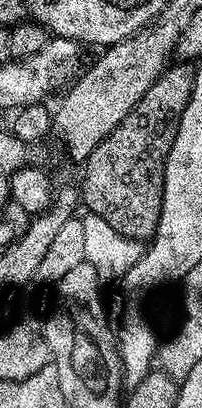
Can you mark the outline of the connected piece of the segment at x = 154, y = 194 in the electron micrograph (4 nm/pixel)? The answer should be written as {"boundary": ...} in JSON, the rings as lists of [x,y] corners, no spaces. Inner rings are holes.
{"boundary":[[[137,110],[129,112],[127,118],[123,118],[123,122],[119,122],[119,126],[111,130],[111,134],[107,134],[107,138],[103,138],[99,146],[95,146],[95,150],[91,150],[91,154],[83,161],[85,173],[81,176],[79,191],[80,203],[89,207],[86,209],[92,215],[103,218],[103,222],[107,222],[114,230],[119,230],[119,234],[138,242],[145,242],[152,237],[161,213],[165,165],[162,149],[148,148],[149,132],[145,129],[145,120],[139,113]]]}

